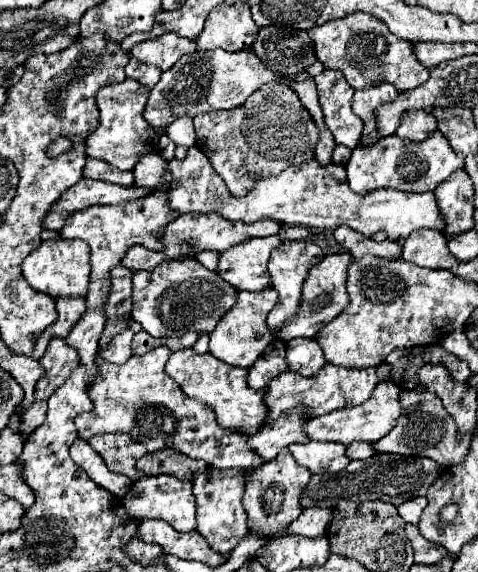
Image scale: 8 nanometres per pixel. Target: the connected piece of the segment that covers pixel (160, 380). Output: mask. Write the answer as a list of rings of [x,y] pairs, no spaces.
[[[160,346],[144,356],[130,356],[126,364],[112,364],[96,354],[98,374],[88,388],[94,404],[90,412],[82,412],[74,424],[78,438],[88,440],[98,434],[128,434],[134,442],[142,442],[148,450],[172,448],[186,456],[200,458],[212,468],[256,468],[264,460],[246,446],[244,434],[228,434],[216,426],[212,410],[200,402],[192,402],[176,382],[164,372],[170,350]]]

